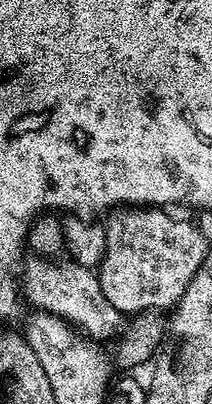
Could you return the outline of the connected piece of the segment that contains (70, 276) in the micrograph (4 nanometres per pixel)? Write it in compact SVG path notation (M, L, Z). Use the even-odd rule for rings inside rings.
M28 257L22 263L22 295L25 300L28 299L33 303L37 312L56 315L63 319L64 322L78 329L81 336L87 337L89 340L108 339L111 335L119 336L122 331L122 316L118 309L114 309L114 305L110 305L110 301L106 301L106 293L102 293L102 285L95 270L80 267L71 261L58 263L51 258Z

